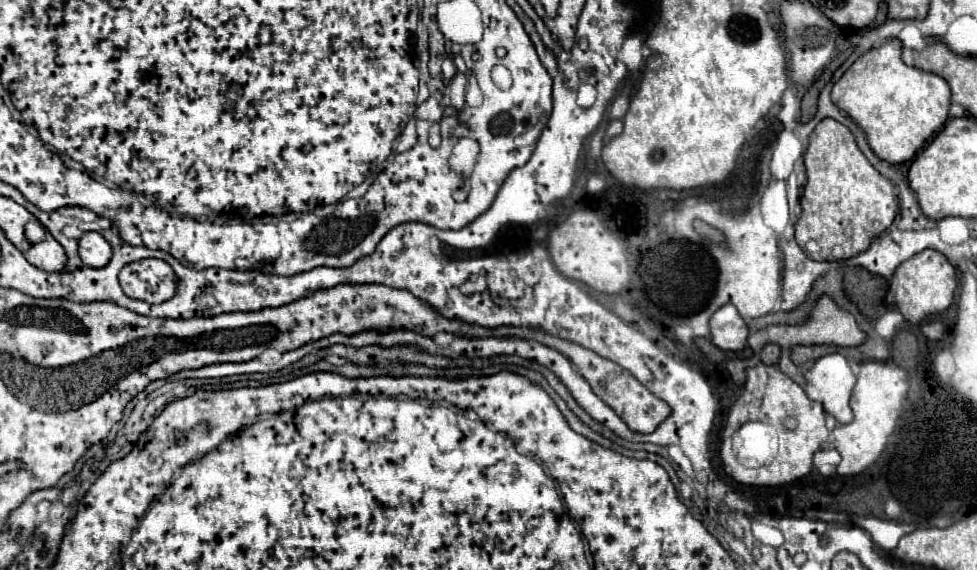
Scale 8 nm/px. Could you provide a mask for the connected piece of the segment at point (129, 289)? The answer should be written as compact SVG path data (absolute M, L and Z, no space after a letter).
M145 258L123 266L119 284L129 298L161 304L175 294L175 274L171 266L157 258Z

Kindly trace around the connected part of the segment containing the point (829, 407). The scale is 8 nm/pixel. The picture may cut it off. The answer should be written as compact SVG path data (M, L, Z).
M833 352L821 356L805 372L805 378L805 392L811 400L821 402L825 412L835 416L839 424L849 424L853 420L849 398L857 378L843 354Z

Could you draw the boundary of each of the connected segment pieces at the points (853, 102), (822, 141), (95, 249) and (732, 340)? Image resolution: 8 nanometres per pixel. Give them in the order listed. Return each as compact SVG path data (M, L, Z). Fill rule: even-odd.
M889 40L885 46L871 48L863 56L859 56L851 68L843 74L839 82L835 82L831 90L831 100L833 104L847 112L867 134L871 150L885 162L889 164L901 164L911 160L919 148L927 144L927 140L939 132L949 118L949 100L951 100L951 90L949 84L931 72L923 72L919 68L905 66L901 60L901 42L899 40Z
M825 118L817 124L809 136L805 166L807 184L801 196L801 216L795 226L795 238L801 250L807 250L811 242L819 244L819 252L811 256L813 260L835 260L835 246L843 248L843 260L853 258L867 250L869 242L883 234L895 220L899 212L895 186L869 164L869 160L857 148L849 128L841 122Z
M83 232L83 236L79 238L79 256L83 264L101 268L111 260L113 252L109 242L99 232Z
M733 304L721 306L709 320L711 340L721 350L743 350L747 344L747 324Z

